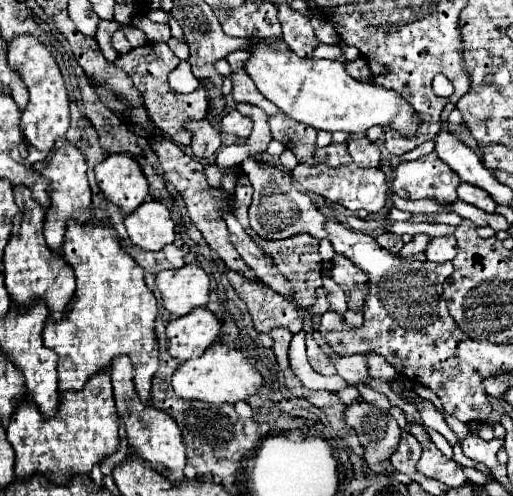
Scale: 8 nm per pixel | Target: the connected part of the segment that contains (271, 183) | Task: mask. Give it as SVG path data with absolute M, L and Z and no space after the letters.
M249 157L241 163L243 173L247 173L247 177L255 189L253 203L249 207L249 223L251 223L253 231L263 239L273 239L273 241L287 239L287 237L299 235L299 233L307 233L307 235L317 237L317 239L327 237L327 231L323 229L325 217L315 207L315 203L305 193L297 191L291 177L287 173L283 173L281 163L275 163L269 157L265 157L265 161L271 161L271 163L265 167L259 167L253 157Z

